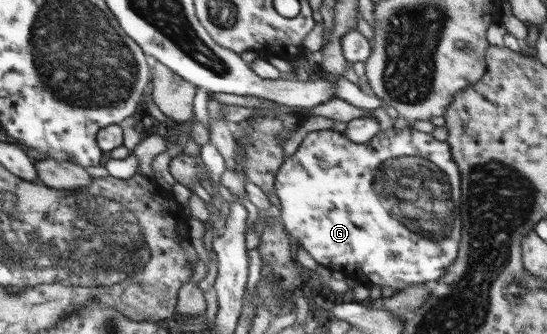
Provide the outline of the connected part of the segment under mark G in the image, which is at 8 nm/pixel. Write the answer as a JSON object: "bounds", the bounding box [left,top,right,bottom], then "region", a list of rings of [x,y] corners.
{"bounds":[274,126,463,293],"region":[[[411,126],[379,130],[370,142],[364,144],[352,143],[347,135],[335,129],[311,131],[307,137],[304,137],[292,159],[286,159],[280,166],[274,186],[279,196],[279,203],[282,205],[280,217],[294,244],[299,243],[319,264],[333,271],[335,275],[347,276],[354,279],[356,283],[391,287],[394,293],[409,286],[420,286],[420,284],[432,286],[445,274],[458,255],[463,230],[460,221],[461,173],[456,163],[452,161],[451,145],[438,141],[431,134],[415,130]]]}

